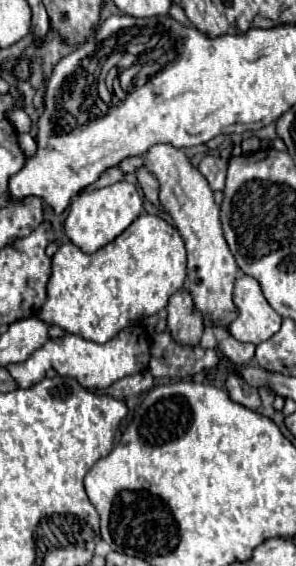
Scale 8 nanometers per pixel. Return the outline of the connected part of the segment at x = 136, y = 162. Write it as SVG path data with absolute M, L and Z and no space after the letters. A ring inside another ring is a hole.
M124 157L120 163L118 163L118 169L124 171L124 173L134 173L138 167L142 167L144 163L140 161L140 157Z

